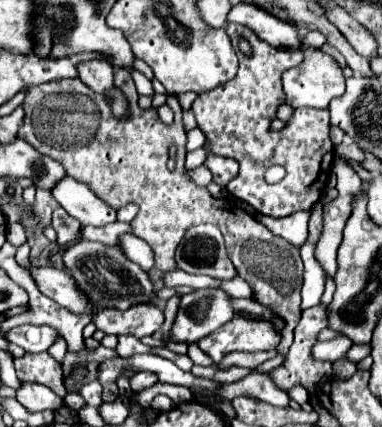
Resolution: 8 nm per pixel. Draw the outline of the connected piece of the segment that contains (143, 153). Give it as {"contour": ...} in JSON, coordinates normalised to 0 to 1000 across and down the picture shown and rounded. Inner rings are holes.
{"contour":[[[330,164],[298,169],[298,201],[335,234],[340,272],[330,281],[304,281],[283,230],[272,220],[241,215],[204,183],[168,183],[79,206],[58,239],[68,272],[47,319],[84,337],[99,356],[152,375],[173,393],[178,412],[236,431],[251,459],[272,473],[288,473],[288,482],[314,487],[335,473],[361,478],[366,496],[351,511],[346,534],[361,557],[393,571],[403,585],[408,628],[419,632],[461,632],[455,590],[487,534],[524,520],[571,529],[592,562],[597,604],[607,609],[623,646],[654,665],[665,698],[686,717],[702,717],[728,745],[743,749],[725,824],[749,831],[767,801],[770,768],[785,749],[785,674],[796,623],[780,581],[770,581],[743,557],[717,553],[691,525],[665,515],[623,482],[602,482],[592,468],[550,459],[539,440],[513,436],[482,407],[487,309],[466,234],[445,234],[455,286],[424,290],[403,253],[361,253],[361,215],[346,178]],[[445,342],[461,342],[461,365],[450,361],[445,368]]]}

